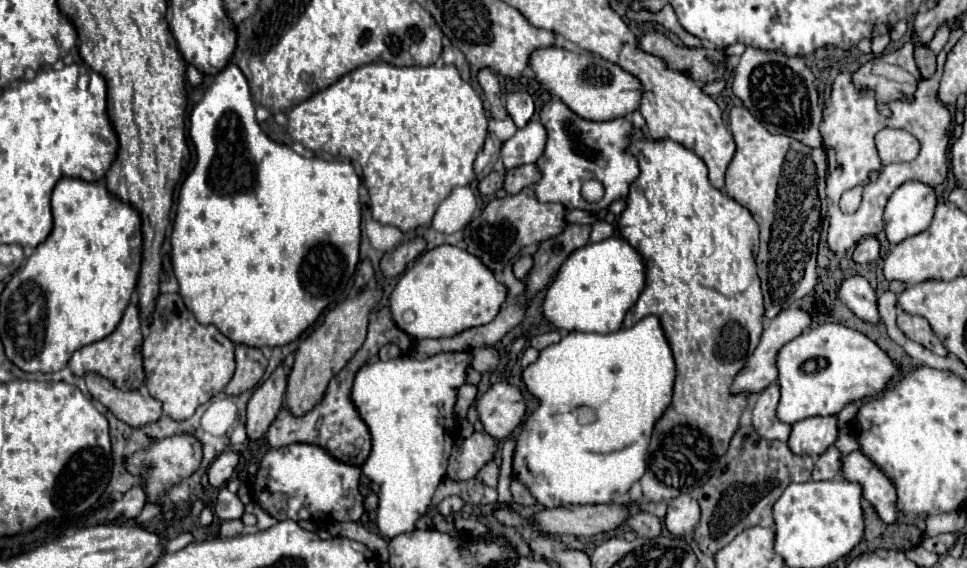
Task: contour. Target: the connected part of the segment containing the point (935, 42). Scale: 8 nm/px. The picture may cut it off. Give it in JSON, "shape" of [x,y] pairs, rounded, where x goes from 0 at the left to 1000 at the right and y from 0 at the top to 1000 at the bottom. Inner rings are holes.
{"shape":[[[973,49],[973,56],[969,56],[969,63],[963,70],[961,85],[963,85],[967,95],[971,95],[971,92],[975,88],[975,81],[979,77],[979,70],[981,70],[981,56],[983,56],[983,49]]]}

